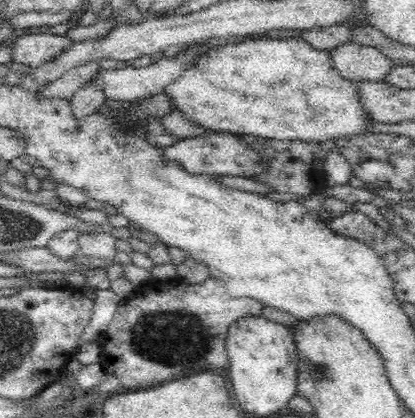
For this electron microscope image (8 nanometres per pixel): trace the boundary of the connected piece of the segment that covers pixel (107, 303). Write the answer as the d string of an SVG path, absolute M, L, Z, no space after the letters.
M97 289L94 310L90 322L79 336L78 343L99 339L101 333L103 333L111 321L113 321L114 315L118 310L118 305L121 302L118 295L113 293L110 289Z

